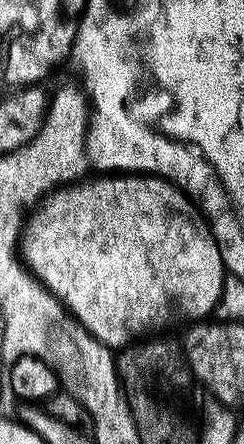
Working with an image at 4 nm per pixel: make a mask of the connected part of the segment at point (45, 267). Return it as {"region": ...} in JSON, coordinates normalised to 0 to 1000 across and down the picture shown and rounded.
{"region":[[[418,392],[373,414],[357,410],[295,412],[250,428],[213,432],[152,462],[156,480],[107,505],[107,525],[82,536],[82,586],[143,628],[209,658],[213,664],[398,764],[455,788],[500,788],[545,777],[570,761],[631,752],[697,718],[779,721],[762,725],[828,725],[881,700],[893,676],[910,667],[910,646],[934,619],[910,595],[910,574],[893,547],[852,502],[848,489],[820,475],[816,462],[783,450],[746,426],[656,396],[582,392]]]}

